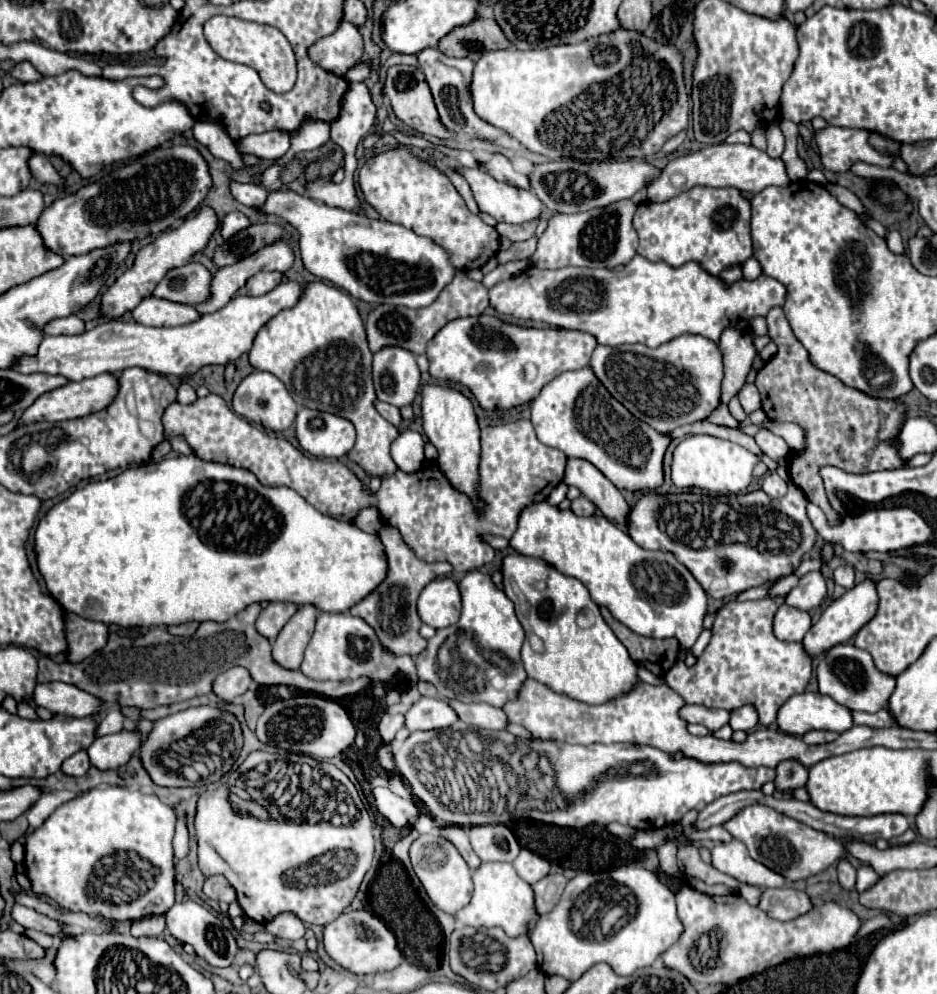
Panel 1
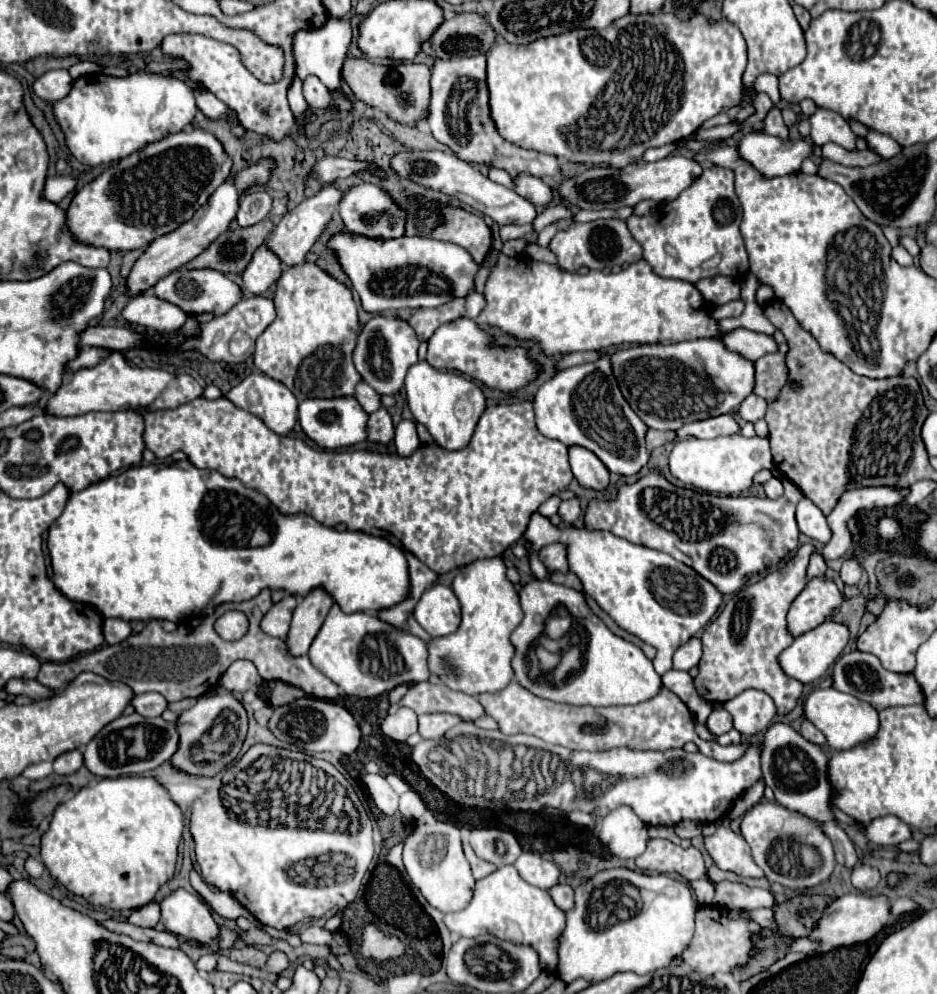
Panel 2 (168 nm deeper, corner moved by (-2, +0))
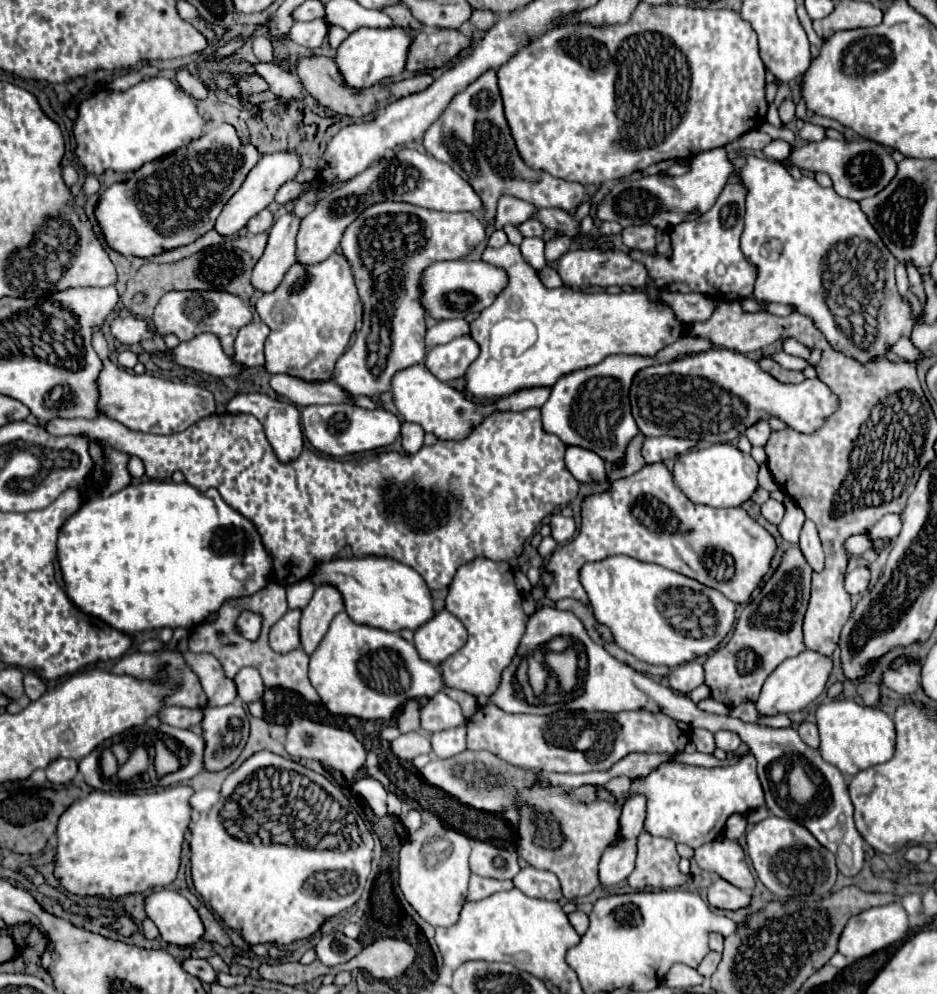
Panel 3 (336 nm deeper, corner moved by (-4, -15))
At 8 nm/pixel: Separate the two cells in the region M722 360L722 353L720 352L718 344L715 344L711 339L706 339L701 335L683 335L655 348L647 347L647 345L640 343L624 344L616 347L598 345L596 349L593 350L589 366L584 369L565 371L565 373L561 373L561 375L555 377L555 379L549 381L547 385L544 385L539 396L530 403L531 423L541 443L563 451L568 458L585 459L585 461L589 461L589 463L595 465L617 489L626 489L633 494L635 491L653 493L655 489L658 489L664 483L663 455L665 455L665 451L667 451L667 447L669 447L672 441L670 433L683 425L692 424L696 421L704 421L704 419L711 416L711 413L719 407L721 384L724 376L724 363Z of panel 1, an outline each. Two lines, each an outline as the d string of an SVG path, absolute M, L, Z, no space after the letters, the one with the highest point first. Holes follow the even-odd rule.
M701 335L676 337L659 347L647 347L640 343L616 347L598 345L589 362L590 369L609 393L634 417L645 421L659 433L670 434L674 429L696 421L704 421L720 405L721 384L724 376L722 353L711 339Z
M589 366L584 369L565 371L549 381L539 396L530 403L531 423L537 438L544 445L563 451L566 457L585 459L595 465L615 487L631 493L653 493L663 485L663 459L672 441L671 434L659 433L651 425L634 417L607 391Z

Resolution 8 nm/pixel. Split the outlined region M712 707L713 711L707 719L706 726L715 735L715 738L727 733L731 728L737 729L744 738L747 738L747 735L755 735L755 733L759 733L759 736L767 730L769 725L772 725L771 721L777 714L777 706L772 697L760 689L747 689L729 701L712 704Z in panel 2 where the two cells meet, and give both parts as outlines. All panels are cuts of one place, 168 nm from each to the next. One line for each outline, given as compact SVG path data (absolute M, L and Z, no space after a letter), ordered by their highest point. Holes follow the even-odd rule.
M747 689L729 701L712 704L712 707L726 709L733 717L734 728L744 738L764 733L777 714L777 706L772 697L760 689Z
M713 708L707 719L706 726L717 738L717 736L723 735L730 731L731 728L734 728L733 717L731 717L731 714L726 709Z

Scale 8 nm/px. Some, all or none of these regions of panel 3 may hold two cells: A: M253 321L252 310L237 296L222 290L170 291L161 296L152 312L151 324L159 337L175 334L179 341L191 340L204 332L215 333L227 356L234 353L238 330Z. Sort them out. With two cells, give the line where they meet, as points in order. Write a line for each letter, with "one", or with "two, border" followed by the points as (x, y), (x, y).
A: one

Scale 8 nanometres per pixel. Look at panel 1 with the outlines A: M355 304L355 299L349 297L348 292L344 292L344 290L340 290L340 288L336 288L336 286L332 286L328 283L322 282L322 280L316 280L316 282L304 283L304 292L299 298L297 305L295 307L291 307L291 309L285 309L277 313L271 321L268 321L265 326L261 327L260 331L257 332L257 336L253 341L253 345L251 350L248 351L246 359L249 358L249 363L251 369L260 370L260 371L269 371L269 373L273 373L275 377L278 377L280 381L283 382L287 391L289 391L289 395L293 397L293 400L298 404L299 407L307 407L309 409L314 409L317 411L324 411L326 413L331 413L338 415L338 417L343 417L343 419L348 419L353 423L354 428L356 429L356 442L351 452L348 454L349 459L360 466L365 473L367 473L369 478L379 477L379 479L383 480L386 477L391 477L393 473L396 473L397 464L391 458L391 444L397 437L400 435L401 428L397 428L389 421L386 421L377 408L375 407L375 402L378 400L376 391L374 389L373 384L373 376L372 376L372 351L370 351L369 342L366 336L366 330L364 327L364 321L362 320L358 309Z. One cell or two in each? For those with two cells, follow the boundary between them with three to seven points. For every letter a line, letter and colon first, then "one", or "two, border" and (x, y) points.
A: one

